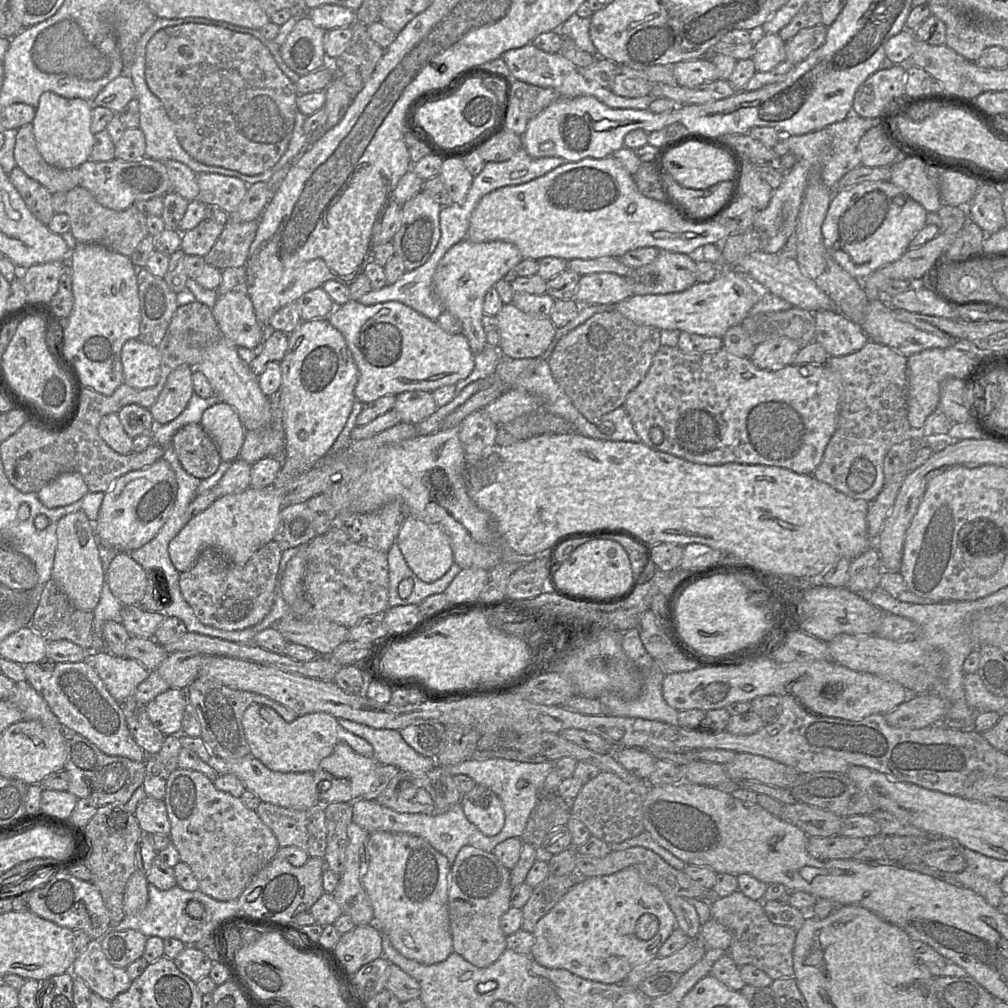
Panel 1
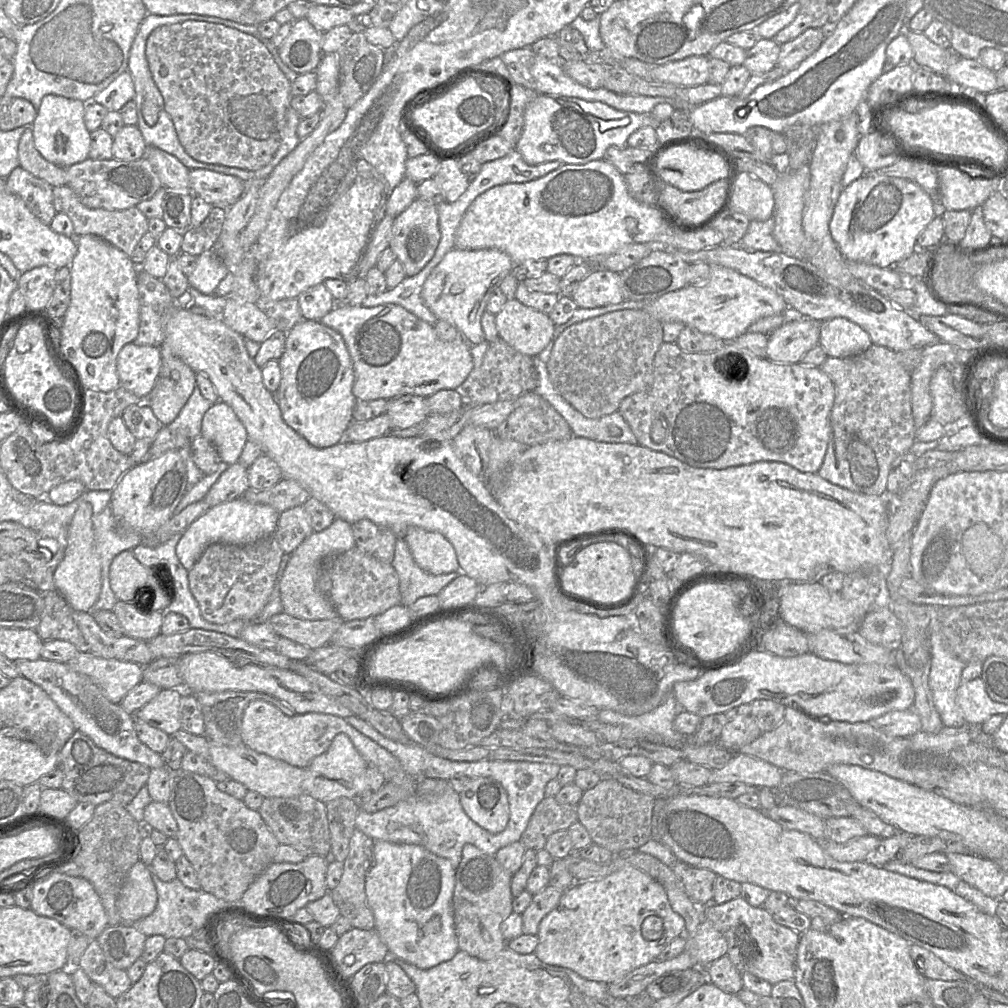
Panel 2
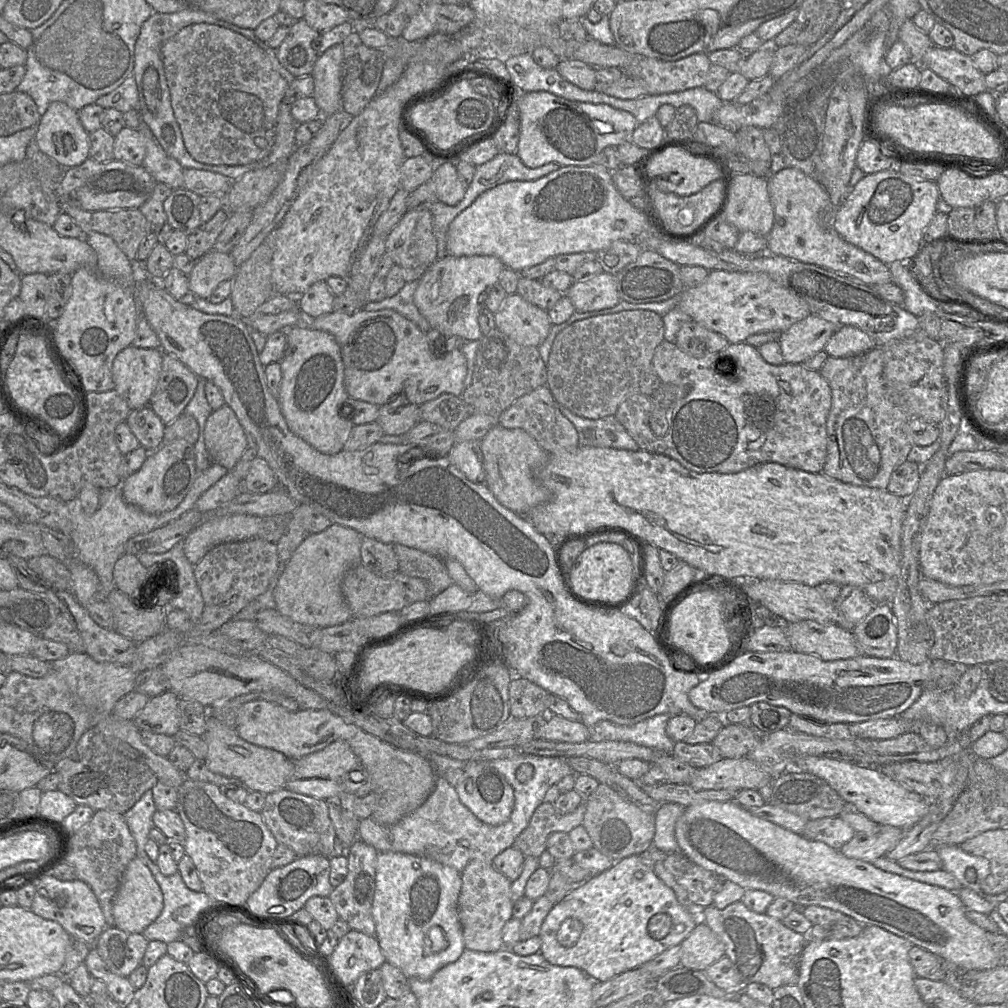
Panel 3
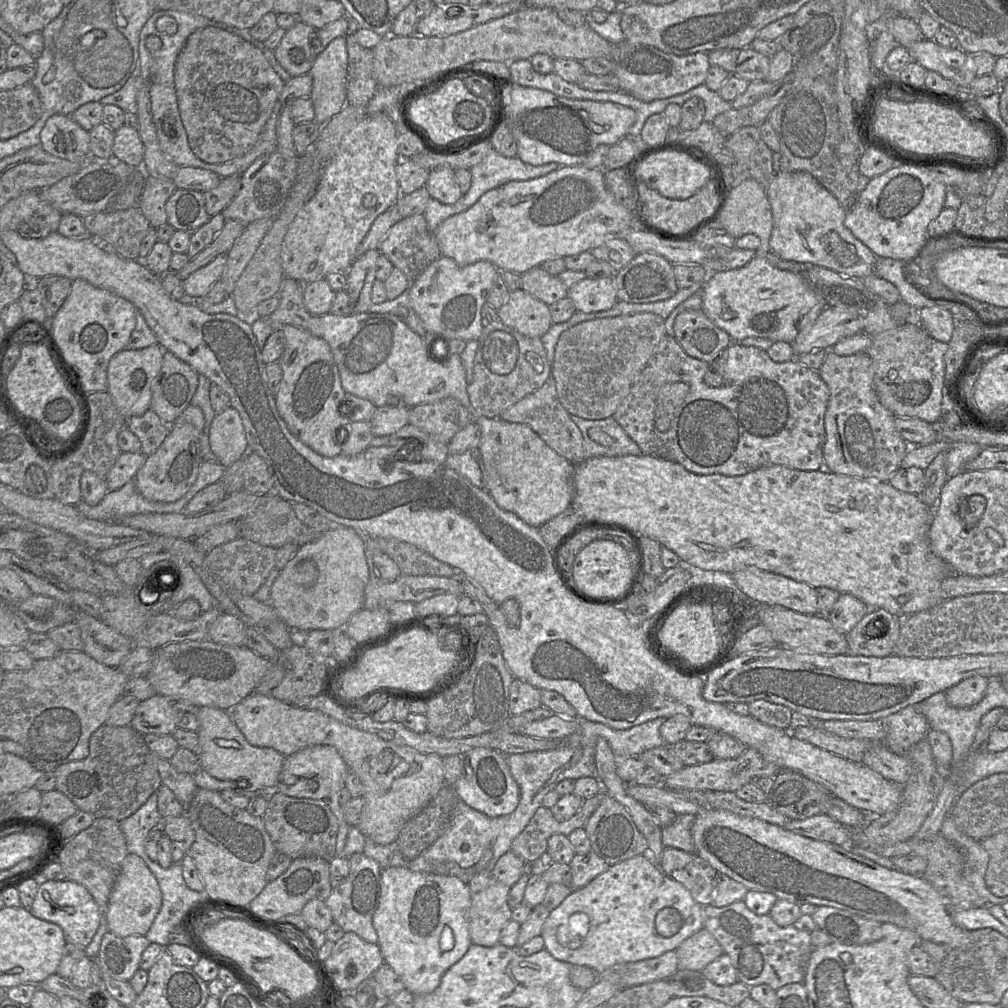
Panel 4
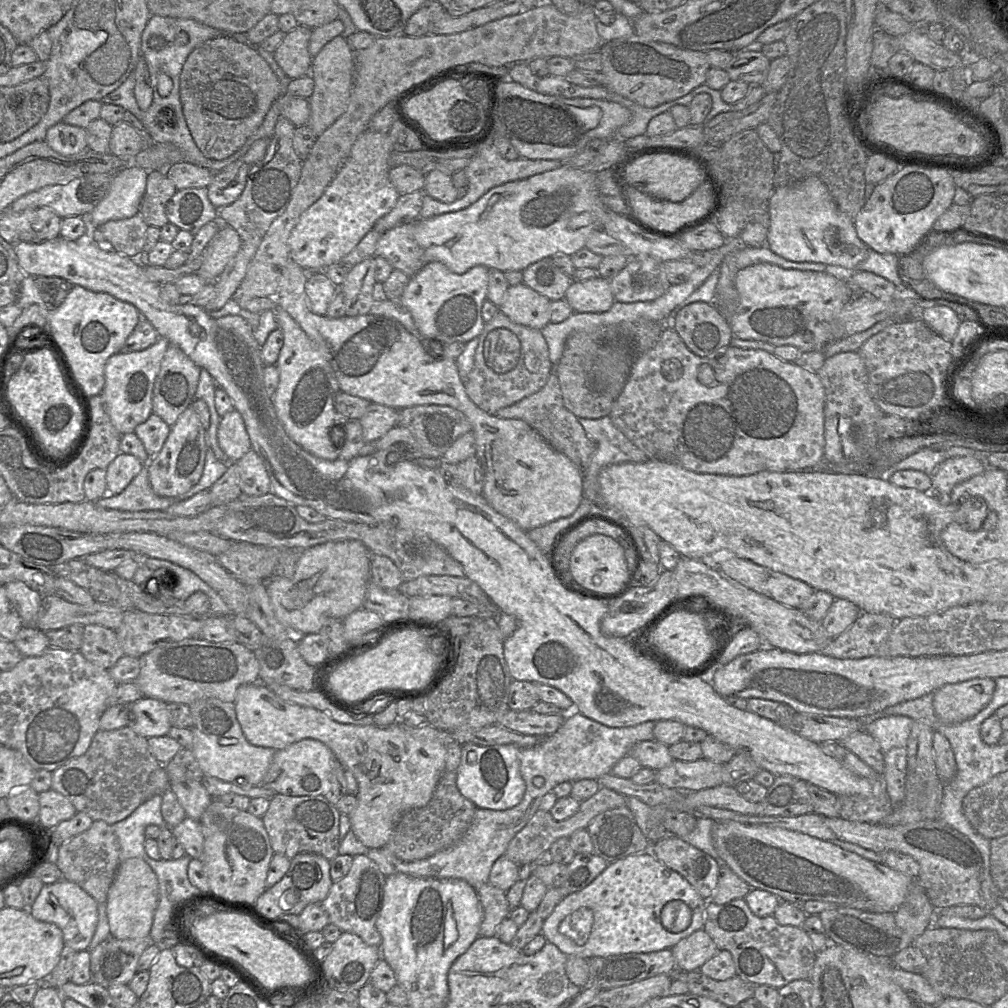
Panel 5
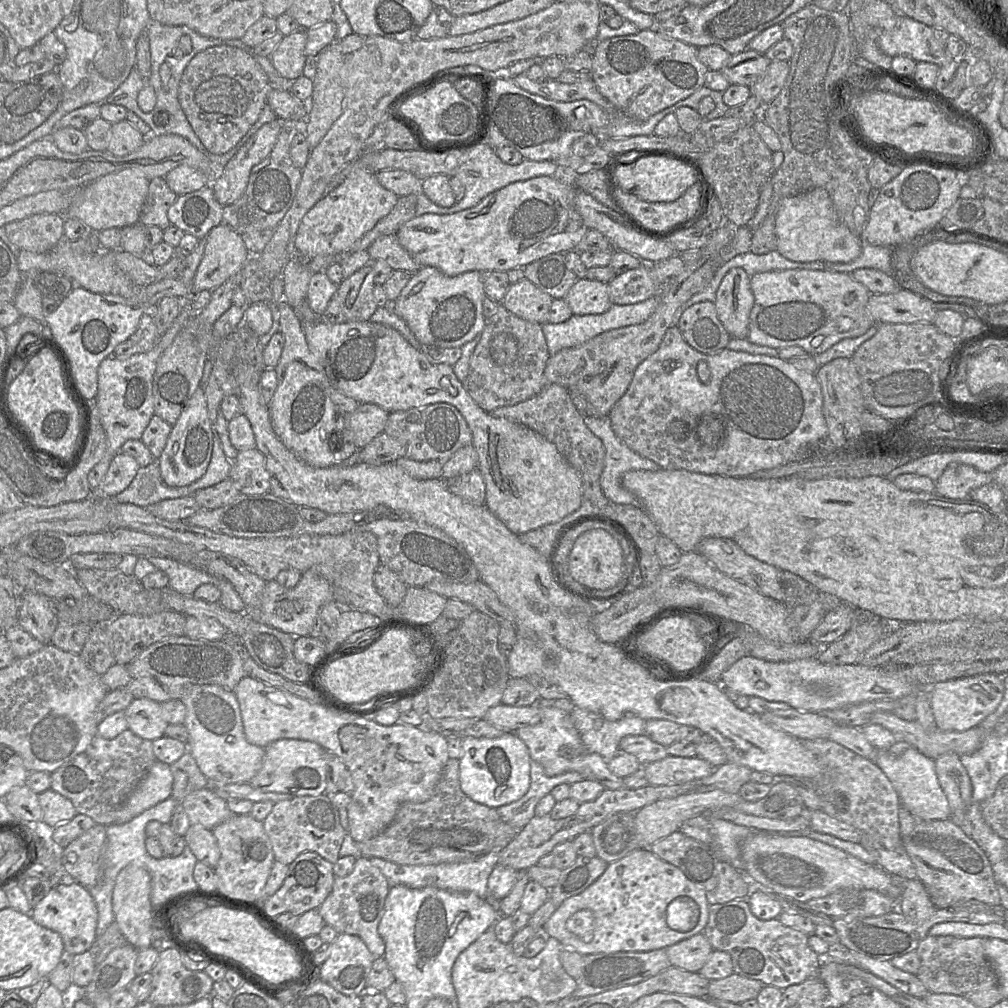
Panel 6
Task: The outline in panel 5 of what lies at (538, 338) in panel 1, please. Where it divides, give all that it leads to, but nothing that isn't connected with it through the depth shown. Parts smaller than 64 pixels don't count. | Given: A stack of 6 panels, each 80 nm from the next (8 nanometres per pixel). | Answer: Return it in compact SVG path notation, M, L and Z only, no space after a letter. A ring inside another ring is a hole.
M524 283L509 286L498 311L512 322L542 330L550 322L550 300Z

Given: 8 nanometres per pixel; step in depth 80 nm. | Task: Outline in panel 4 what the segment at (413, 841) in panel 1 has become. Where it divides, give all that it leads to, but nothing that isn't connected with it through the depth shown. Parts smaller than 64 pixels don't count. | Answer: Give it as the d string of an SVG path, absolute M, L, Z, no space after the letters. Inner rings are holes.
M390 867L381 871L381 890L373 926L378 936L384 963L402 979L405 989L413 995L433 992L443 974L467 952L472 944L469 936L470 890L454 876L415 872L405 867Z

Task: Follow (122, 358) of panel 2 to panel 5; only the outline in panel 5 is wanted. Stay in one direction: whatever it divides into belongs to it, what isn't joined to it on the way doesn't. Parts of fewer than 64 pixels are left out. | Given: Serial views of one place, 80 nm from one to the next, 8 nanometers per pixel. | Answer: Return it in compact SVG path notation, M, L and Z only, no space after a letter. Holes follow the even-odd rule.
M159 337L153 345L144 350L118 352L107 360L104 369L105 385L101 394L104 397L106 411L111 422L121 435L134 432L136 426L145 422L153 413L154 382L161 360L169 346L167 339Z

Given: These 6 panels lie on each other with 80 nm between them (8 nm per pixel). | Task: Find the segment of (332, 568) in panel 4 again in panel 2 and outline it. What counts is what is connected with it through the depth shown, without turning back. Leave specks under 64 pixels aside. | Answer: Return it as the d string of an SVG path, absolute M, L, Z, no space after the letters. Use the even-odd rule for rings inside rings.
M336 518L321 532L312 532L291 553L280 582L283 612L304 620L326 620L338 617L326 594L319 588L319 571L323 561L355 547L351 524Z

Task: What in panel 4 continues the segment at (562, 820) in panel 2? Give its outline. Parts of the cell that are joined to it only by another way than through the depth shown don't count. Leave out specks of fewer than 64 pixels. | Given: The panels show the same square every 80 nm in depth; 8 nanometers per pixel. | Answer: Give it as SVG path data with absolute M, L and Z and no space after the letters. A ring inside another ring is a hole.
M600 793L584 799L580 809L571 818L558 821L551 810L540 806L523 831L513 840L511 849L525 862L535 862L547 851L548 839L555 834L568 836L573 830L583 828L589 817L599 807L605 794Z

